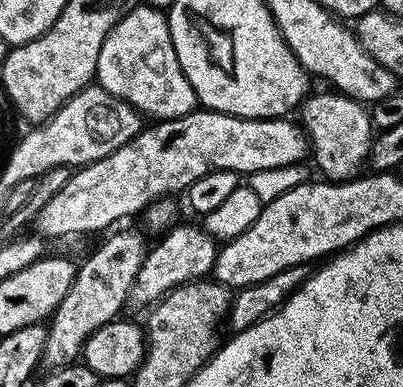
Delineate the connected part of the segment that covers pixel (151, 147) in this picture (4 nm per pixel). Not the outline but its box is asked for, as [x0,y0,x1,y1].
[32,108,311,239]

